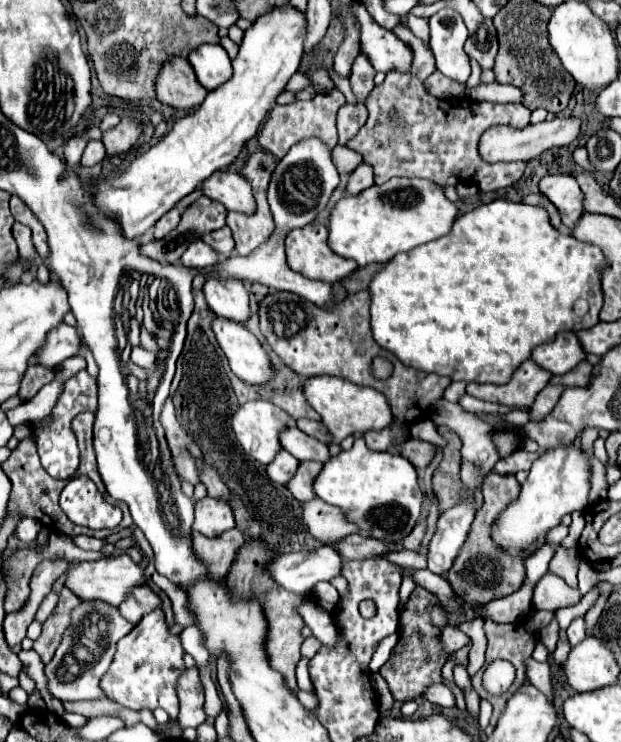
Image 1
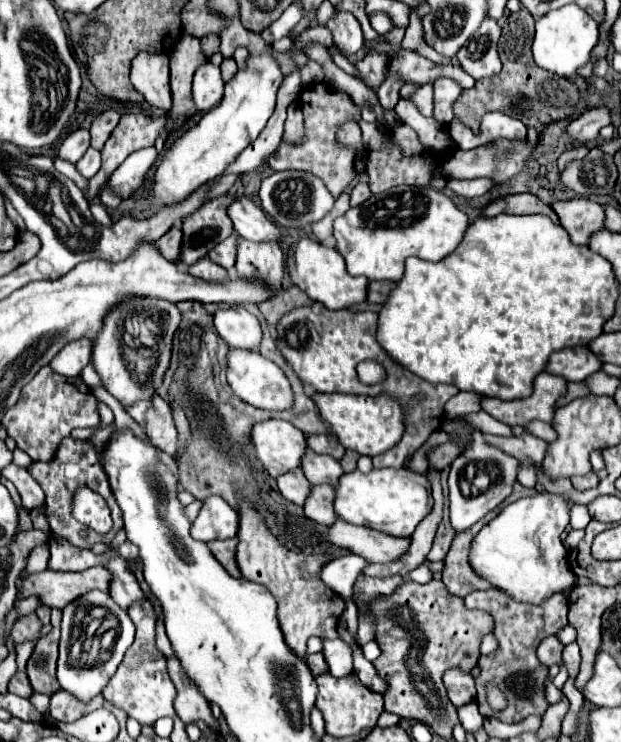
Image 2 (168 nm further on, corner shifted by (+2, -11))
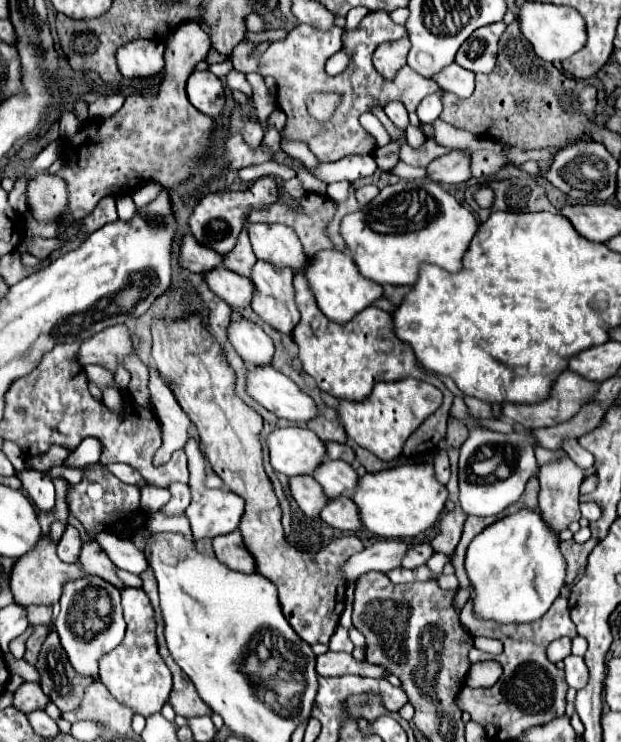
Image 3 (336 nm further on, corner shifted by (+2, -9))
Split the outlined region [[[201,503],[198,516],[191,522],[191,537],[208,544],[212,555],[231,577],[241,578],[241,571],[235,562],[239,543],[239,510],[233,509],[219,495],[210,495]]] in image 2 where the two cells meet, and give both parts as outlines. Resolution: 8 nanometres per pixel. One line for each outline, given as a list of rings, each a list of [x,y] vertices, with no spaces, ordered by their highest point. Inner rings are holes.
[[[219,495],[204,499],[198,516],[191,522],[191,537],[208,544],[210,541],[237,536],[240,514]]]
[[[237,536],[208,542],[208,548],[212,555],[228,571],[228,574],[236,579],[241,578],[241,571],[238,568],[238,563],[235,562],[235,551],[237,551],[238,543]]]

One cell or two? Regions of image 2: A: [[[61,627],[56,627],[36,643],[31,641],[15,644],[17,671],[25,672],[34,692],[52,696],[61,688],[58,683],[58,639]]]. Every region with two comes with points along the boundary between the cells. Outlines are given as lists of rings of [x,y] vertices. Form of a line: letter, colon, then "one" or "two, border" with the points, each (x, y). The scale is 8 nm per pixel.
A: two, border (35, 643), (27, 660), (25, 671)

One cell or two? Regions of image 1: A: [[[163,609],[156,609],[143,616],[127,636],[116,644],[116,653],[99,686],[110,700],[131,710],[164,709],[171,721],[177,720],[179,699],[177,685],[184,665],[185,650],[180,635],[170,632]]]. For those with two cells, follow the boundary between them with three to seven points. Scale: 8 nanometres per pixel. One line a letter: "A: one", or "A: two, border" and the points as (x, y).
A: one

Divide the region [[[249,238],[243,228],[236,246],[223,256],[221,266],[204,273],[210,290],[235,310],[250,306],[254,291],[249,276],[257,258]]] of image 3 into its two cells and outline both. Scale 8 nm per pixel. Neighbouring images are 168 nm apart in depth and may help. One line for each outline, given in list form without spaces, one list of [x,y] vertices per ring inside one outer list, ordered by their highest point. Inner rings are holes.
[[[243,228],[240,236],[238,236],[236,246],[223,256],[221,266],[226,267],[229,271],[238,273],[238,275],[249,277],[257,260],[249,238],[247,230]]]
[[[218,266],[204,273],[206,284],[218,297],[226,301],[230,308],[245,308],[251,305],[254,285],[249,277],[238,275],[226,267]]]

